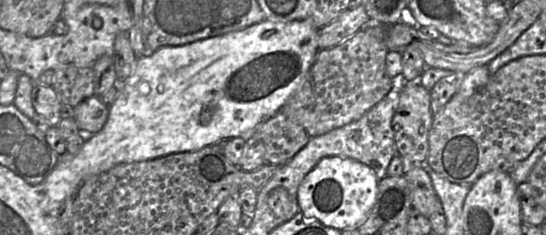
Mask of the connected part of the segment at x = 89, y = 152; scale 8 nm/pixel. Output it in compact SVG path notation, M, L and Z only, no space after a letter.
M265 19L243 30L198 40L185 45L163 46L148 56L137 57L135 69L132 74L126 80L119 82L118 96L109 107L108 119L103 128L87 137L81 150L76 155L70 155L67 151L64 155L61 155L51 173L41 183L42 192L48 198L48 213L55 213L56 216L56 211L60 208L64 200L70 196L76 196L81 184L90 176L108 171L119 164L155 159L172 153L196 151L205 146L212 145L219 140L240 137L242 133L259 126L266 119L280 112L284 104L300 87L319 51L317 47L317 33L318 29L307 21L273 22Z

